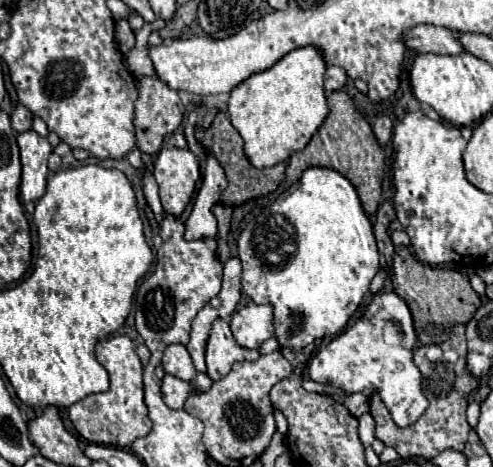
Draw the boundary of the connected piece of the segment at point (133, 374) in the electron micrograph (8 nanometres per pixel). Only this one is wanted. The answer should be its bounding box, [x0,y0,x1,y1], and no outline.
[69,335,153,447]

